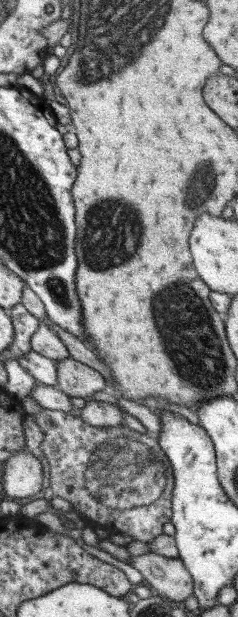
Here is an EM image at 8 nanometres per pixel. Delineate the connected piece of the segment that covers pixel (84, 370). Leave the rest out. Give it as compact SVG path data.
M74 359L55 361L54 387L68 398L92 398L95 392L107 390L102 374Z

